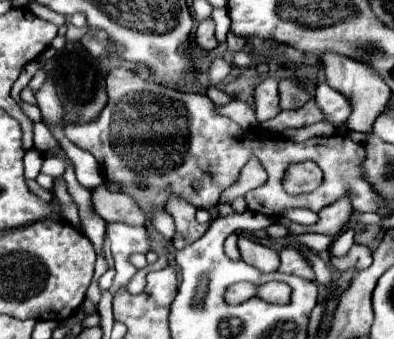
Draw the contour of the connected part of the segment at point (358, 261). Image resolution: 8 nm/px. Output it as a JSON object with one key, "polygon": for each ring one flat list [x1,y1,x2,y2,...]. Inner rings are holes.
{"polygon":[[355,243,345,257,341,257,341,259,333,257,333,259,331,259,331,265,333,265,337,271,345,271,345,269,351,269,351,267,357,269,357,271,367,269,367,267,371,265,371,249,365,247,365,245,357,245,357,243]]}

